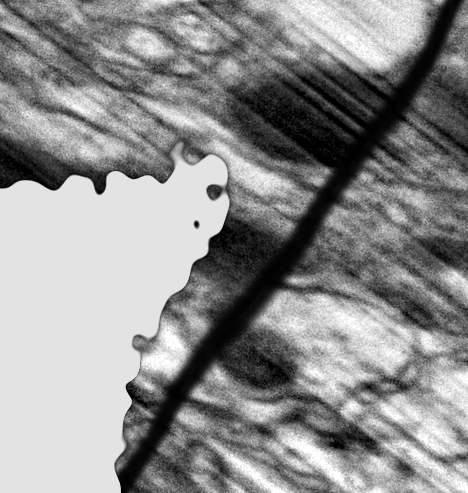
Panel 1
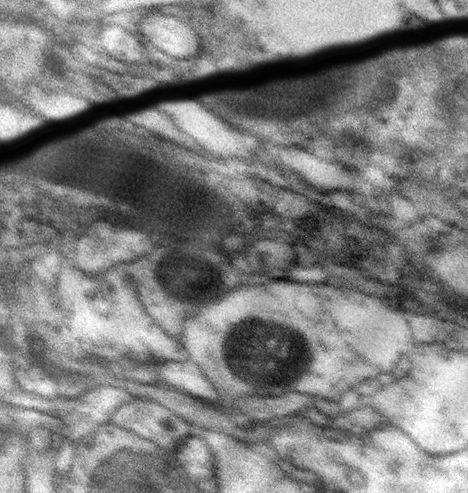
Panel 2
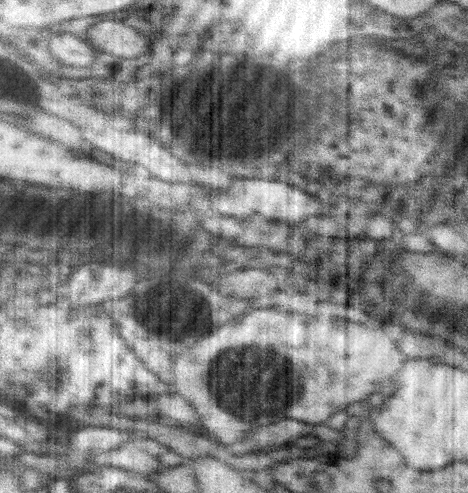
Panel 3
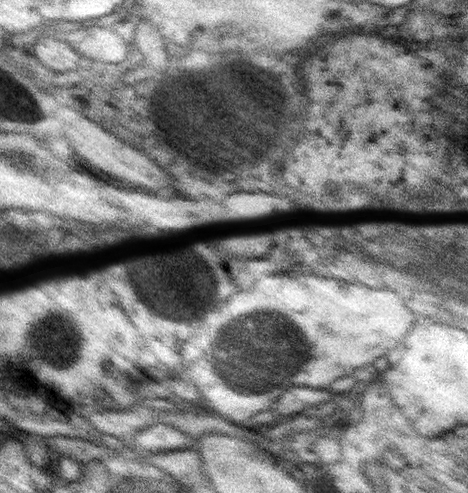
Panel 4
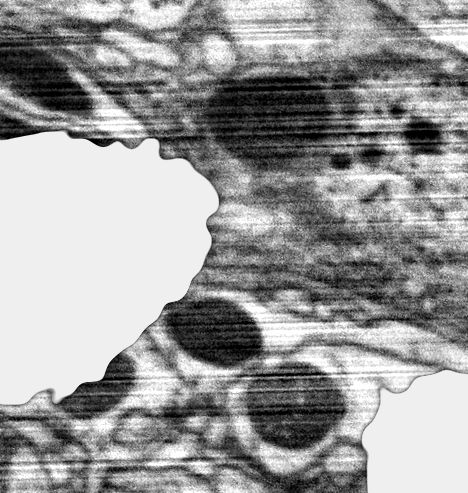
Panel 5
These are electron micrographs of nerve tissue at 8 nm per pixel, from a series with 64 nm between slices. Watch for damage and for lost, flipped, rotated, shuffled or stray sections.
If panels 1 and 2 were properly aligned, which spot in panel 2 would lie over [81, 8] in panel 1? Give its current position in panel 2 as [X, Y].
[66, 8]

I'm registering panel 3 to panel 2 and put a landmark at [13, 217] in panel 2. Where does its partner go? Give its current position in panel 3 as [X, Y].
[0, 278]

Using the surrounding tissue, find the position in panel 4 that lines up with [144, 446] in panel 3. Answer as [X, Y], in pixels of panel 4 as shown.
[154, 432]

